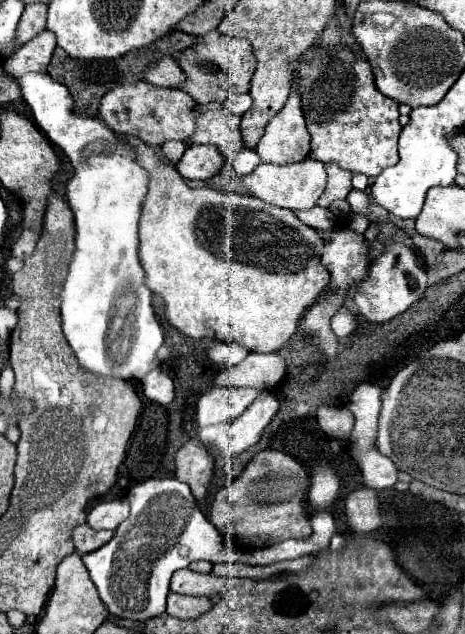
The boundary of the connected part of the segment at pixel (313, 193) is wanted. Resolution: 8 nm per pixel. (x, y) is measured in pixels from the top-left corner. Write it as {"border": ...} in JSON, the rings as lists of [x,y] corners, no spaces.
{"border":[[[306,158],[302,162],[296,162],[296,164],[266,164],[266,162],[260,162],[252,174],[242,178],[242,182],[256,198],[260,198],[268,204],[290,208],[290,210],[292,208],[308,210],[308,208],[316,206],[316,200],[324,192],[326,170],[324,170],[322,162],[312,160],[312,158]]]}

